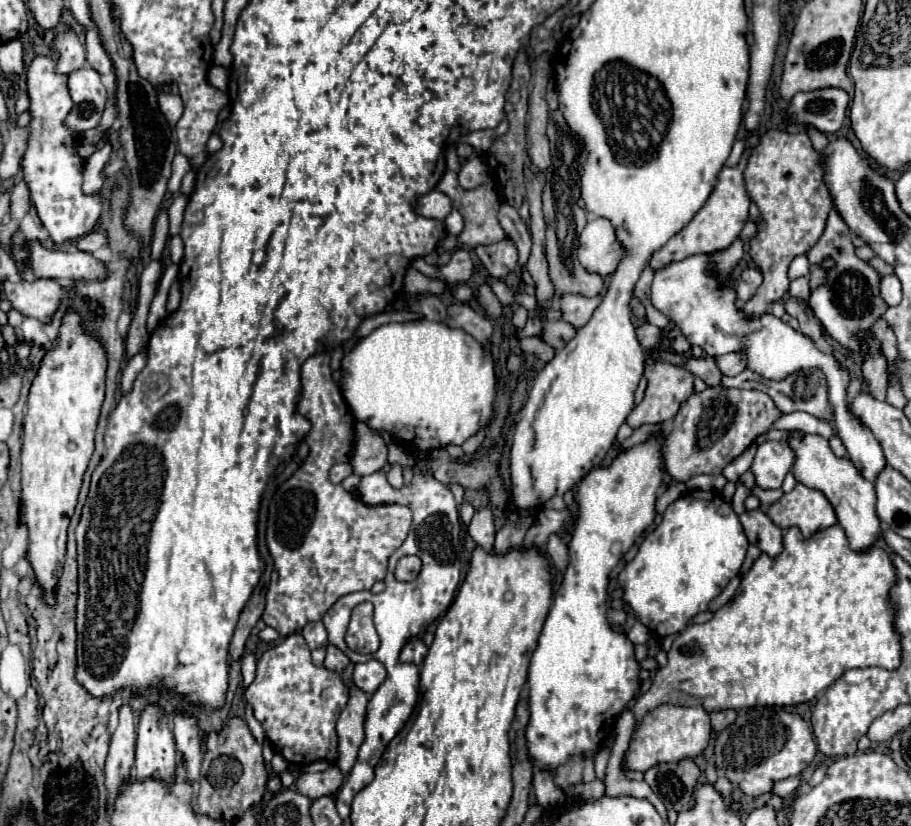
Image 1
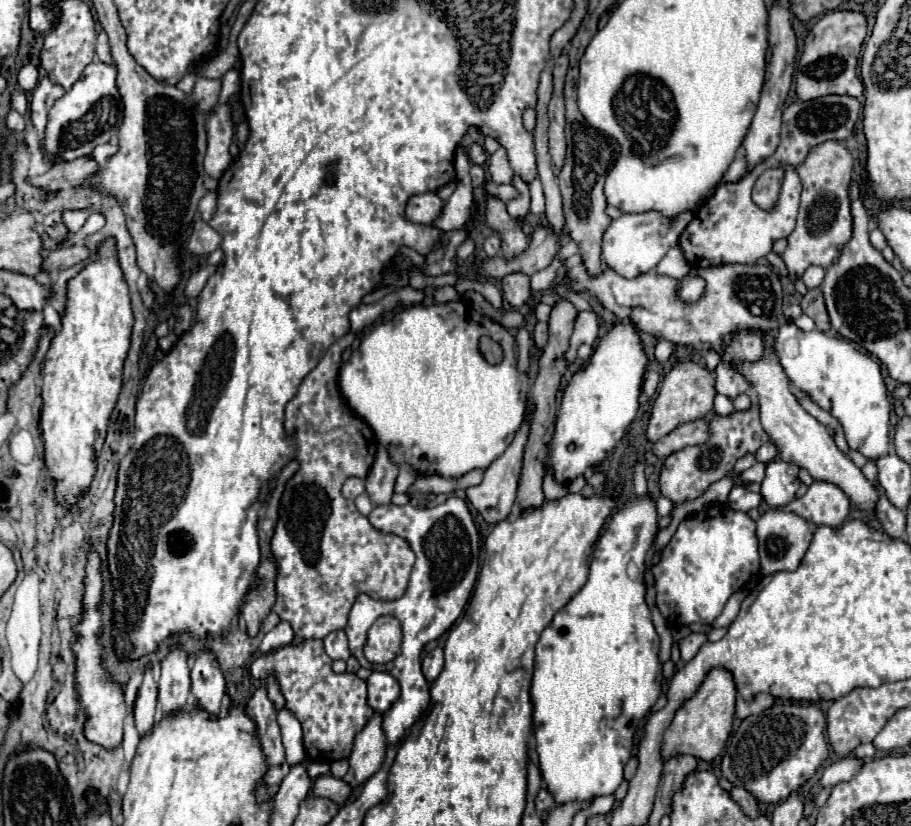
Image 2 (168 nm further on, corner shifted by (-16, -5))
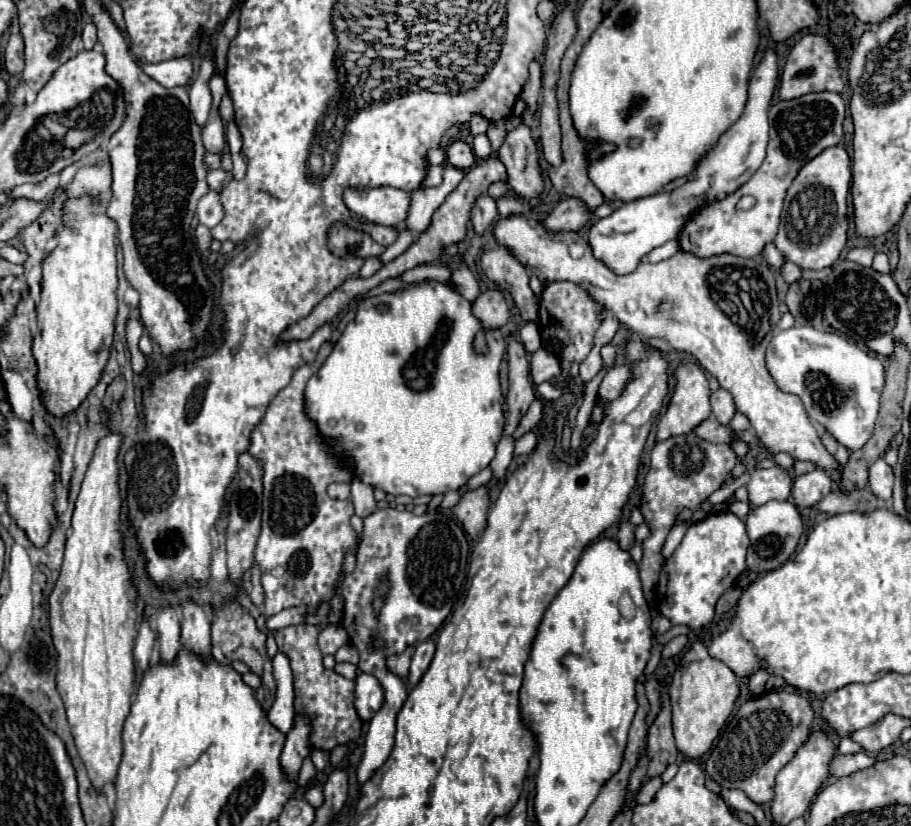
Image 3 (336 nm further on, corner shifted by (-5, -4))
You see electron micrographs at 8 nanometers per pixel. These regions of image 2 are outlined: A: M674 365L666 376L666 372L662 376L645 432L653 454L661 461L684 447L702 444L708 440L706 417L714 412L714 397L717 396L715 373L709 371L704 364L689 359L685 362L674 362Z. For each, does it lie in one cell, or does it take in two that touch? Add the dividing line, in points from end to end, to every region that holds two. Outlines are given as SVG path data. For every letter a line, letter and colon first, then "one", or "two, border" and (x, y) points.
A: two, border (705, 418), (679, 423), (650, 444)

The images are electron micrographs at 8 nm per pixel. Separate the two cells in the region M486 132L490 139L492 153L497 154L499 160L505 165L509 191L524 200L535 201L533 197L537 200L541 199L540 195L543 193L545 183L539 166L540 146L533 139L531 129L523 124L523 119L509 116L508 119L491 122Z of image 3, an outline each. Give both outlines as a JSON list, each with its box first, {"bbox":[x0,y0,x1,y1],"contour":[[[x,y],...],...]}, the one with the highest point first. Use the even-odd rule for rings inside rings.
[{"bbox":[487,116,523,154],"contour":[[[509,116],[508,119],[491,122],[487,129],[488,139],[490,139],[490,146],[492,153],[496,154],[501,148],[501,144],[504,144],[504,139],[509,131],[516,129],[519,125],[523,124],[521,117]]]},{"bbox":[496,125,545,201],"contour":[[[527,125],[509,131],[496,153],[506,168],[509,191],[528,201],[541,199],[545,183],[539,166],[539,144]]]}]

